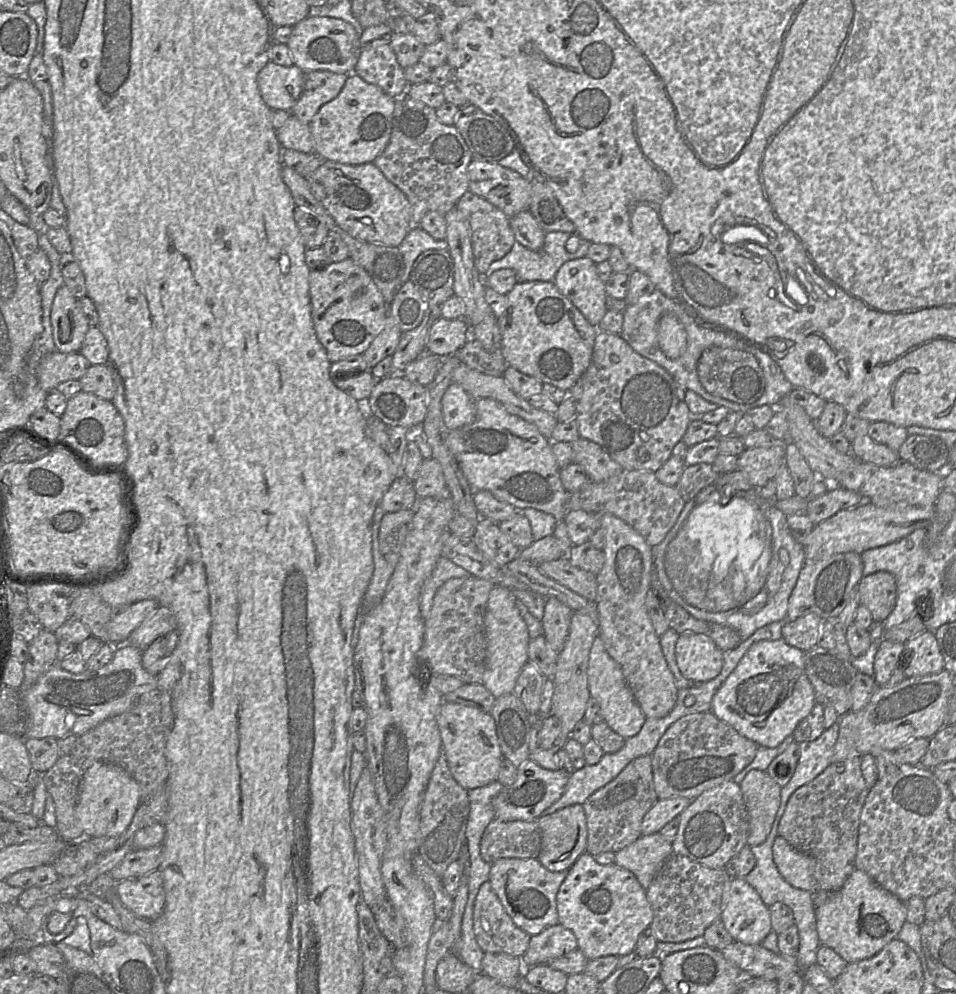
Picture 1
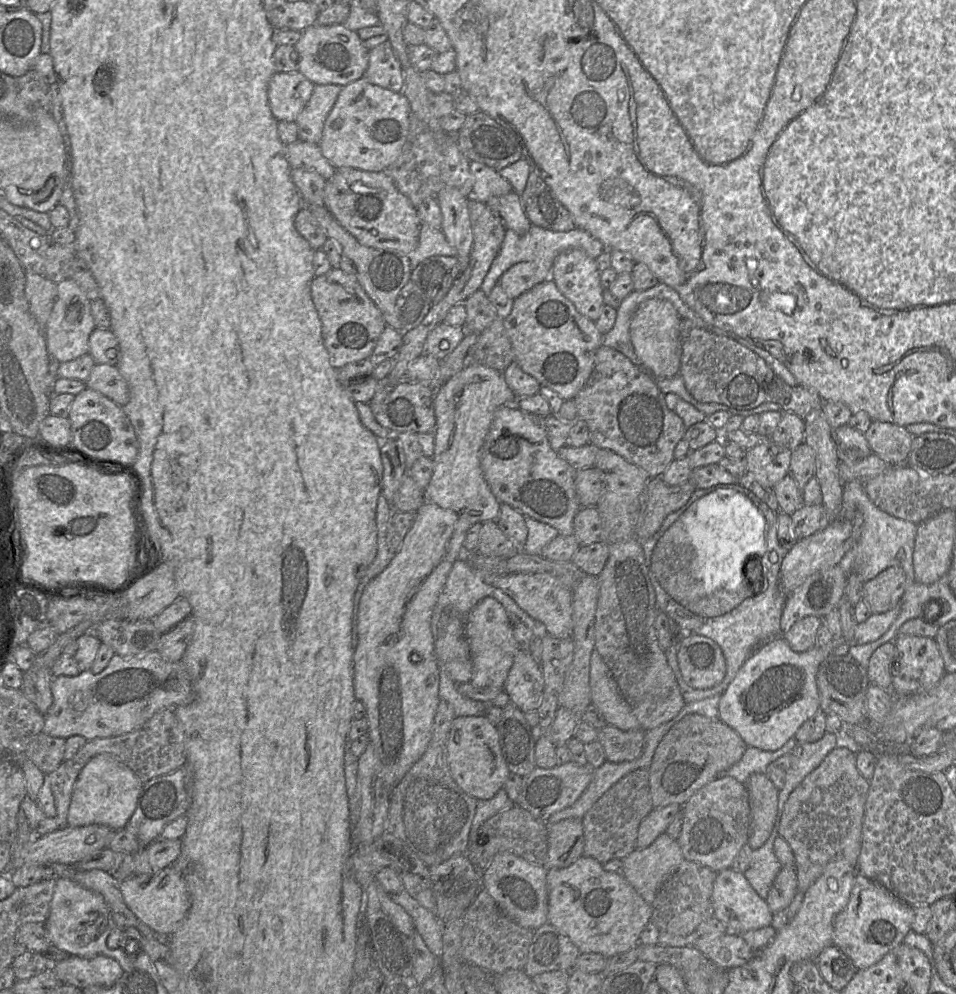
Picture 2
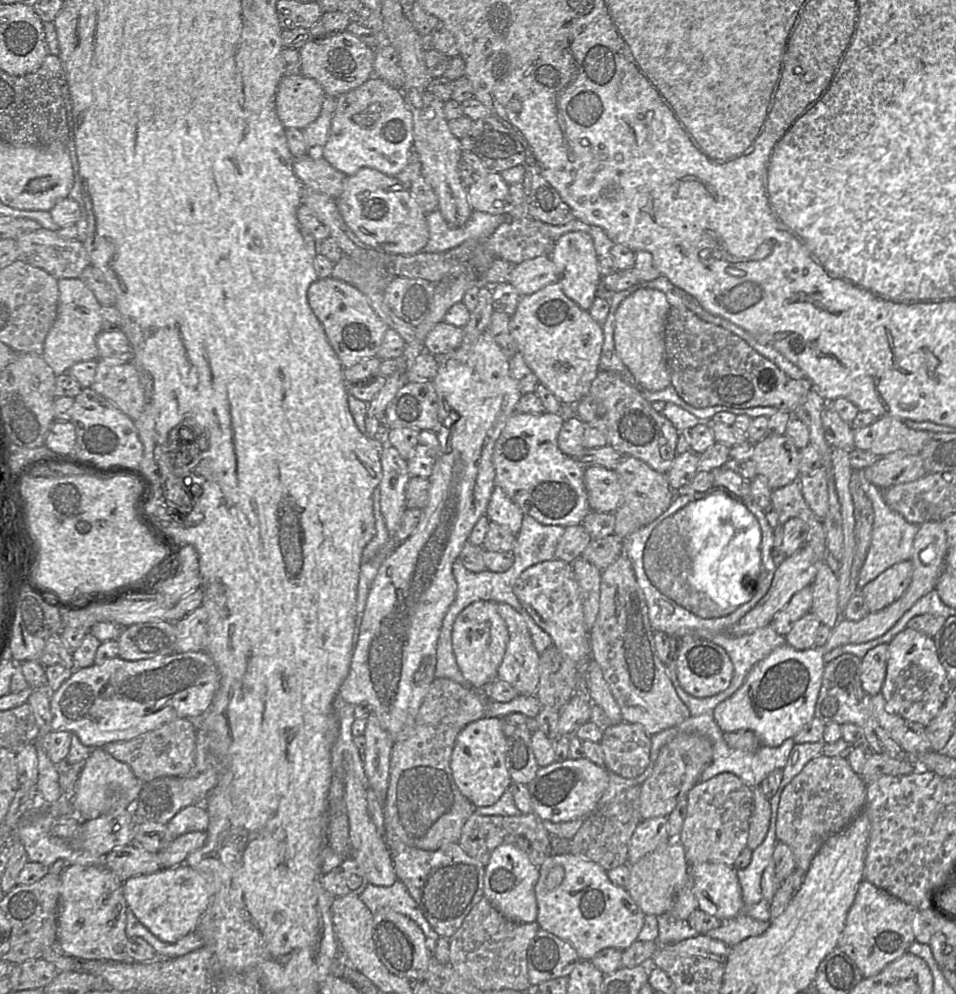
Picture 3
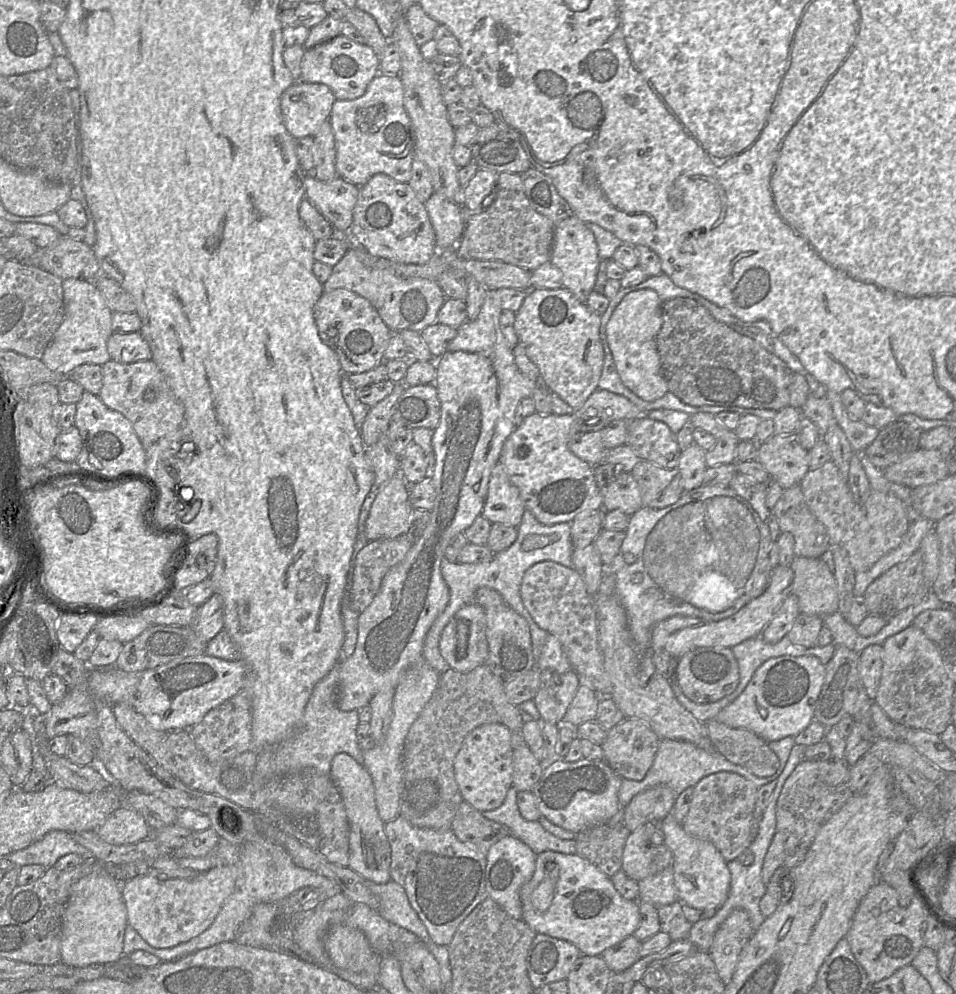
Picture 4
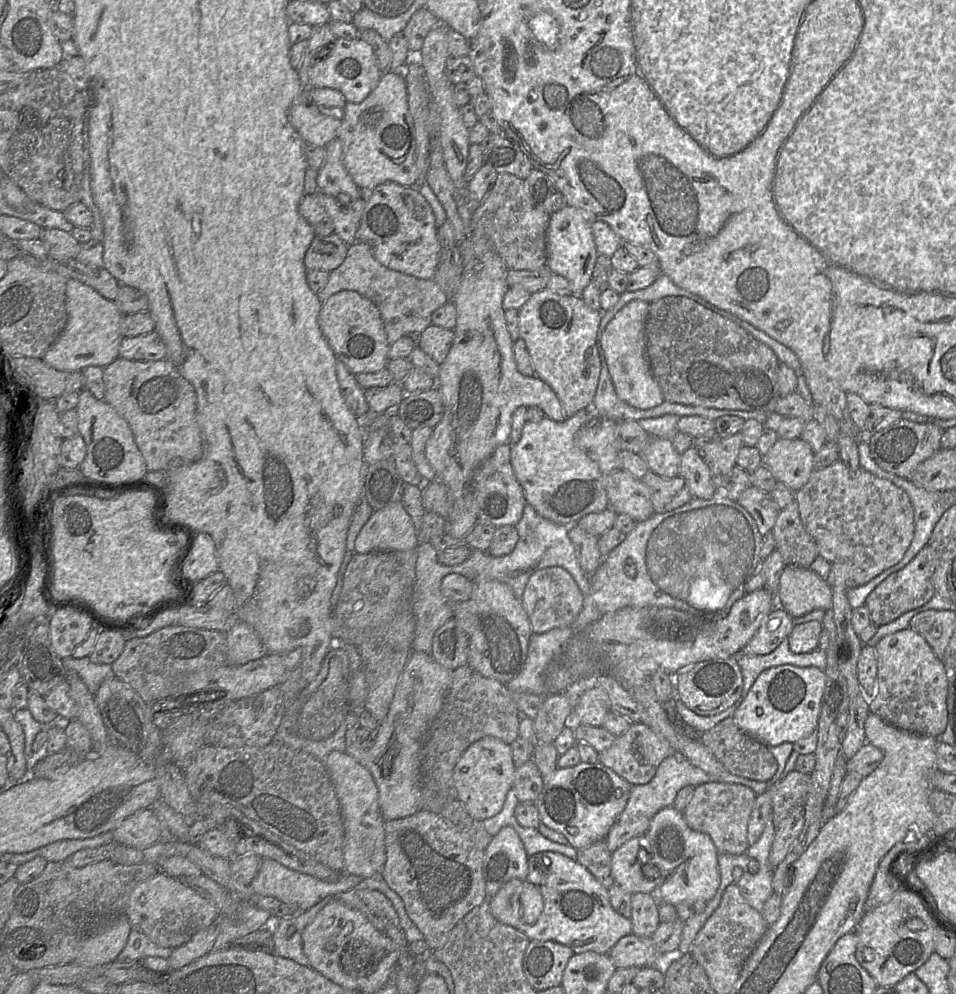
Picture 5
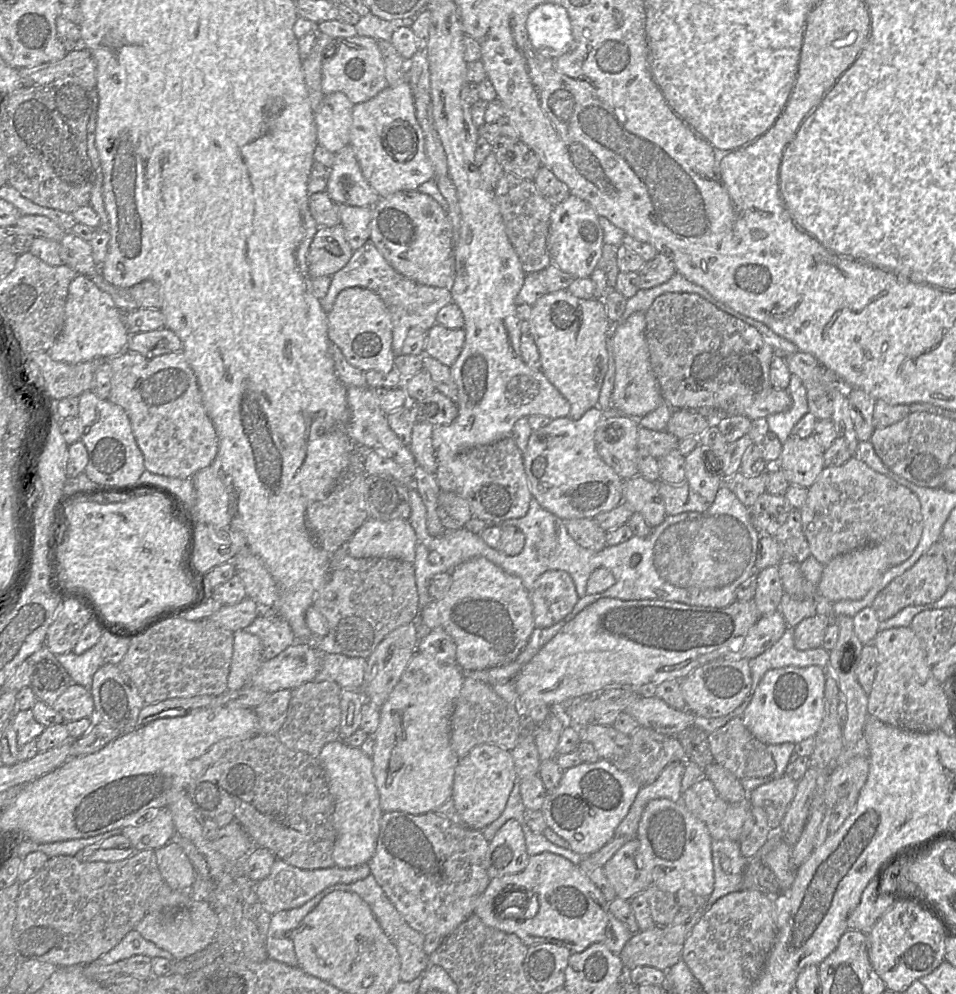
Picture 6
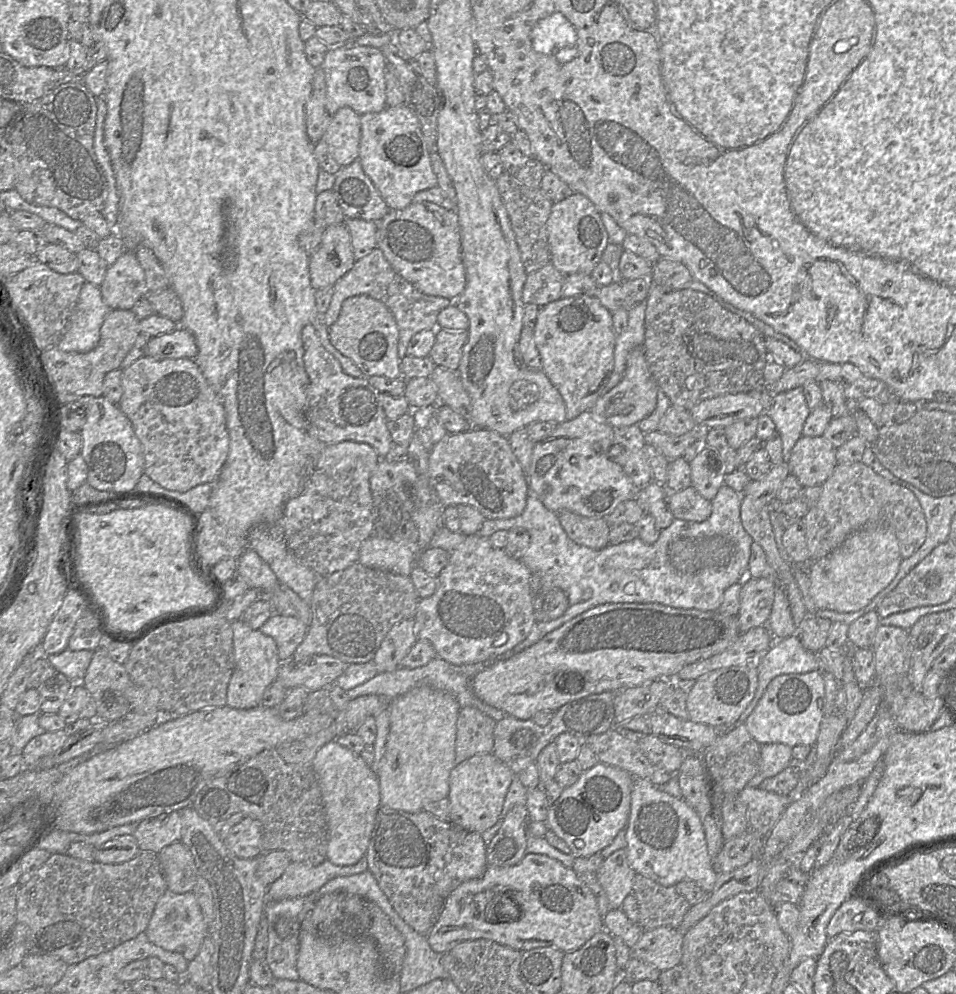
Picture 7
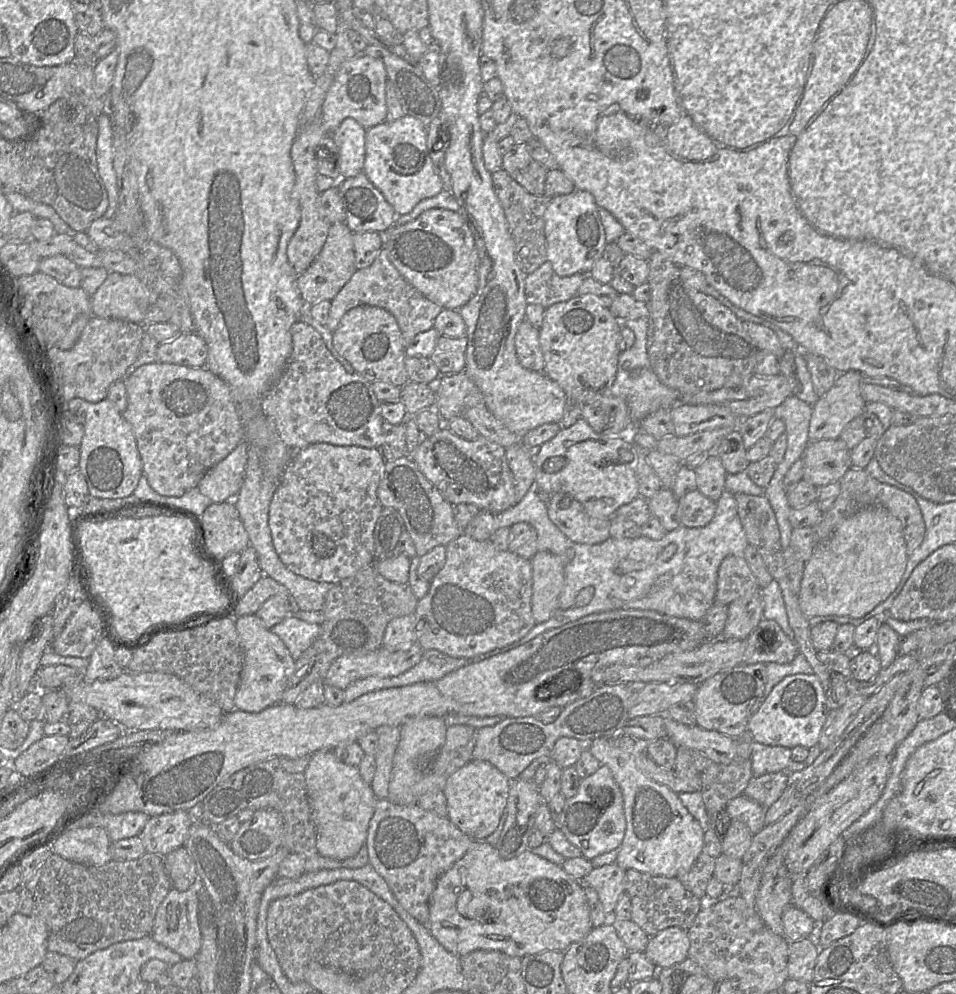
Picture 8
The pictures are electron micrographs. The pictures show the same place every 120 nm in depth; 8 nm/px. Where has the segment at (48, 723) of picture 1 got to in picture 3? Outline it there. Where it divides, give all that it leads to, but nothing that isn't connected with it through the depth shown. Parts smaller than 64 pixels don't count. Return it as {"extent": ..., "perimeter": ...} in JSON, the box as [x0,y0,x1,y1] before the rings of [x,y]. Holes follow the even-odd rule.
{"extent":[50,651,220,748],"perimeter":[[[205,651],[171,653],[165,656],[157,656],[150,659],[136,661],[123,660],[116,656],[106,660],[102,664],[92,664],[85,668],[76,668],[71,677],[67,679],[56,691],[50,692],[50,708],[52,712],[52,731],[68,731],[78,736],[79,740],[87,747],[102,748],[105,744],[119,741],[130,741],[149,731],[155,730],[162,725],[175,719],[196,720],[201,717],[211,705],[213,698],[219,688],[220,676],[212,658]]]}

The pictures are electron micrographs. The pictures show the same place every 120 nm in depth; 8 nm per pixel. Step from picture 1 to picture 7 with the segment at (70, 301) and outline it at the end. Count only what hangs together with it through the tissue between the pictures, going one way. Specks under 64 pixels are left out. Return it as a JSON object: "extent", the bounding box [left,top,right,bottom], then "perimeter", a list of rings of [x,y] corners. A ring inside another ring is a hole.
{"extent":[57,281,110,353],"perimeter":[[[85,281],[57,347],[64,352],[78,353],[94,349],[100,339],[101,325],[110,310],[102,299],[100,287]]]}

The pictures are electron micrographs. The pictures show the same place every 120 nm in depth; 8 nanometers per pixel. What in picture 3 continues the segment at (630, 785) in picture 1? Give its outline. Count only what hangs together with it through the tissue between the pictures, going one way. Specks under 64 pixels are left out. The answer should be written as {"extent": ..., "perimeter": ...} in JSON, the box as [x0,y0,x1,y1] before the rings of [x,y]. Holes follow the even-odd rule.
{"extent":[569,786,642,871],"perimeter":[[[641,786],[630,787],[586,817],[574,837],[570,839],[569,853],[591,860],[605,871],[627,864],[630,839],[642,821],[640,792]]]}

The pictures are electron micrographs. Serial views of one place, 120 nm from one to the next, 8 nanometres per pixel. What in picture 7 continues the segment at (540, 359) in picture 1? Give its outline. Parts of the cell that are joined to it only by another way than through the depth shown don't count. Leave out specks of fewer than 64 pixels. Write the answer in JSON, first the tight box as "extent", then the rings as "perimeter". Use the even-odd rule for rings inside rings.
{"extent":[534,295,616,420],"perimeter":[[[575,295],[560,298],[539,308],[534,327],[534,340],[542,360],[542,370],[563,397],[566,419],[573,420],[585,411],[591,411],[604,393],[614,368],[616,333],[612,313],[595,296]]]}

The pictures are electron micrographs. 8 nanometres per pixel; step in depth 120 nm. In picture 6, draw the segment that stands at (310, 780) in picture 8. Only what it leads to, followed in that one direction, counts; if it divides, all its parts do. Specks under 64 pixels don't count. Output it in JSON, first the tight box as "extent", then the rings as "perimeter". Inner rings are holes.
{"extent":[320,741,382,868],"perimeter":[[[342,741],[327,743],[321,750],[320,761],[334,801],[333,826],[336,840],[333,861],[338,868],[352,868],[368,864],[376,851],[380,833],[382,810],[373,775],[372,759],[359,747],[350,747]]]}

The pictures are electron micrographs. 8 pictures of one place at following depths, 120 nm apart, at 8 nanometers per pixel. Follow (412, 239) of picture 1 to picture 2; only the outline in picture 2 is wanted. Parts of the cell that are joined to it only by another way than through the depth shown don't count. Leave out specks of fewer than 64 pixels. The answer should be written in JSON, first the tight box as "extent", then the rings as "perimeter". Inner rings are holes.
{"extent":[406,223,457,270],"perimeter":[[[421,223],[419,241],[416,249],[406,255],[410,259],[412,270],[423,260],[432,256],[456,256],[457,251],[452,247],[441,228],[432,228]]]}

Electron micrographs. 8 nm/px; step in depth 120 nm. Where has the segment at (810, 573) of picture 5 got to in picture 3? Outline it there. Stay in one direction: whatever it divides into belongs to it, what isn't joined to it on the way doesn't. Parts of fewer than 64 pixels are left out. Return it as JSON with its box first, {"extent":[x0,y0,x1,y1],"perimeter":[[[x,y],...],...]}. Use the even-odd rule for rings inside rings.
{"extent":[811,562,840,629],"perimeter":[[[817,562],[817,573],[811,584],[813,603],[811,612],[830,629],[840,621],[838,607],[838,576],[824,562]]]}

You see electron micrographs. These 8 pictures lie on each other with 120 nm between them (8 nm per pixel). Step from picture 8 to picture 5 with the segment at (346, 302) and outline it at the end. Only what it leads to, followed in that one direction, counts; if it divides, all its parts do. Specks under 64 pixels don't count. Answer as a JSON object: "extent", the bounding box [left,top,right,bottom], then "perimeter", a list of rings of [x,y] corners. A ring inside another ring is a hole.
{"extent":[317,242,450,345],"perimeter":[[[357,242],[348,247],[344,262],[330,272],[327,284],[317,296],[324,303],[342,290],[356,291],[376,304],[390,345],[402,336],[420,335],[432,324],[433,312],[450,301],[433,279],[420,279],[389,269],[377,261],[369,245]]]}

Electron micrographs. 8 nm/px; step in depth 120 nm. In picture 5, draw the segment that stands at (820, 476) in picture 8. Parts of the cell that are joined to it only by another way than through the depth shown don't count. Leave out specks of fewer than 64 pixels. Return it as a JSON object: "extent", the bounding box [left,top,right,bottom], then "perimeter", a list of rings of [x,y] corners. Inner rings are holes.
{"extent":[762,438,814,491],"perimeter":[[[778,438],[762,457],[762,463],[792,491],[800,490],[810,479],[814,467],[814,451],[804,440]]]}

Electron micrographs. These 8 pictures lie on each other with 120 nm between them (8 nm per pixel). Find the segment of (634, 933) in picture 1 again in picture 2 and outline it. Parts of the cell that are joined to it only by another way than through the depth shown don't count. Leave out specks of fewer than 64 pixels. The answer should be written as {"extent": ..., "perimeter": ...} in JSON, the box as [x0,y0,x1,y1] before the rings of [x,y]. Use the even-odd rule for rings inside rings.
{"extent":[547,856,651,958],"perimeter":[[[581,856],[565,868],[547,869],[547,923],[567,936],[580,953],[597,953],[605,958],[627,952],[639,945],[639,938],[651,920],[648,904],[622,874],[608,872],[591,857]]]}

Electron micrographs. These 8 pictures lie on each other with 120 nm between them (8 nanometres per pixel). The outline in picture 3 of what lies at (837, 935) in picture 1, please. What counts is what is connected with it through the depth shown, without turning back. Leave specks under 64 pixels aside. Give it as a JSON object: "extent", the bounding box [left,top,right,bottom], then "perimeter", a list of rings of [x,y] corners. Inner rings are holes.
{"extent":[838,879,918,978],"perimeter":[[[863,879],[848,911],[838,947],[854,961],[863,978],[877,975],[887,964],[906,953],[916,940],[914,918],[918,910]]]}

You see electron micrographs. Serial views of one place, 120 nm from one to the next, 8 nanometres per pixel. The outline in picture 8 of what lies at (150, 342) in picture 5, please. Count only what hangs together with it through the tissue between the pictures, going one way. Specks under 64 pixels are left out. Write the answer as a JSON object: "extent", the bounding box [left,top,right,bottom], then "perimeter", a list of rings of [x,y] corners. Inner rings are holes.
{"extent":[157,332,208,368],"perimeter":[[[196,332],[179,333],[167,342],[159,343],[157,359],[163,363],[206,368],[208,347]]]}

